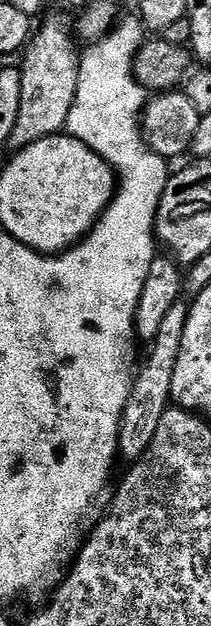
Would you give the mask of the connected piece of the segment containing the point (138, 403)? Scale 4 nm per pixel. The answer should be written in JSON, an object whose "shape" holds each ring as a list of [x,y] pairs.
{"shape":[[[183,303],[172,307],[169,315],[165,315],[165,320],[161,323],[161,331],[157,331],[154,341],[150,342],[151,354],[144,359],[143,365],[141,361],[138,366],[135,382],[131,384],[123,418],[119,424],[120,458],[138,459],[142,457],[149,443],[153,443],[153,435],[157,435],[161,415],[172,404],[173,371],[177,363],[177,355],[181,351],[181,339],[187,326],[188,312],[188,306]]]}

